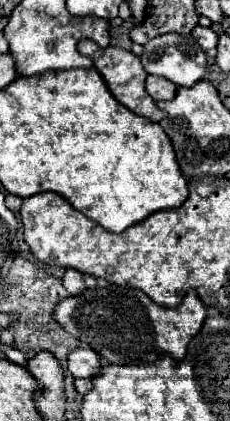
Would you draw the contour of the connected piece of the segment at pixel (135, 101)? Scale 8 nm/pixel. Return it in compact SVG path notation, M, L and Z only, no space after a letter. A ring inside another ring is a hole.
M82 39L82 41L78 43L78 51L80 51L82 55L88 55L88 57L94 61L94 67L96 67L96 69L100 71L100 75L104 77L110 93L112 93L124 107L128 107L128 109L134 111L136 115L142 115L142 117L146 117L146 119L150 119L150 121L160 121L160 119L166 117L166 113L162 113L162 109L158 109L158 105L154 103L154 99L150 99L150 95L146 93L146 89L144 89L146 71L144 71L144 67L142 67L140 59L138 59L134 53L130 53L130 51L126 51L126 49L120 49L120 47L106 47L106 49L102 49L102 47L98 47L94 41L90 41L90 39Z

